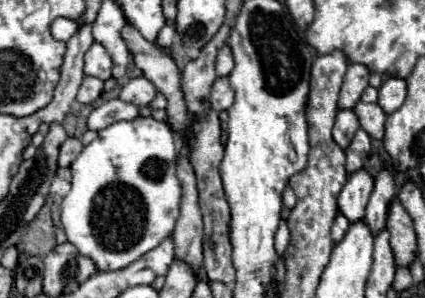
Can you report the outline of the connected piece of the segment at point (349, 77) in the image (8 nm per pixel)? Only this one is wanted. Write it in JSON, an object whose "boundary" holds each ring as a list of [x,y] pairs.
{"boundary":[[[350,63],[348,71],[344,75],[344,85],[340,89],[340,99],[338,99],[338,107],[346,109],[346,107],[354,107],[362,95],[362,91],[368,87],[368,79],[370,79],[370,71],[366,65],[362,63]]]}

